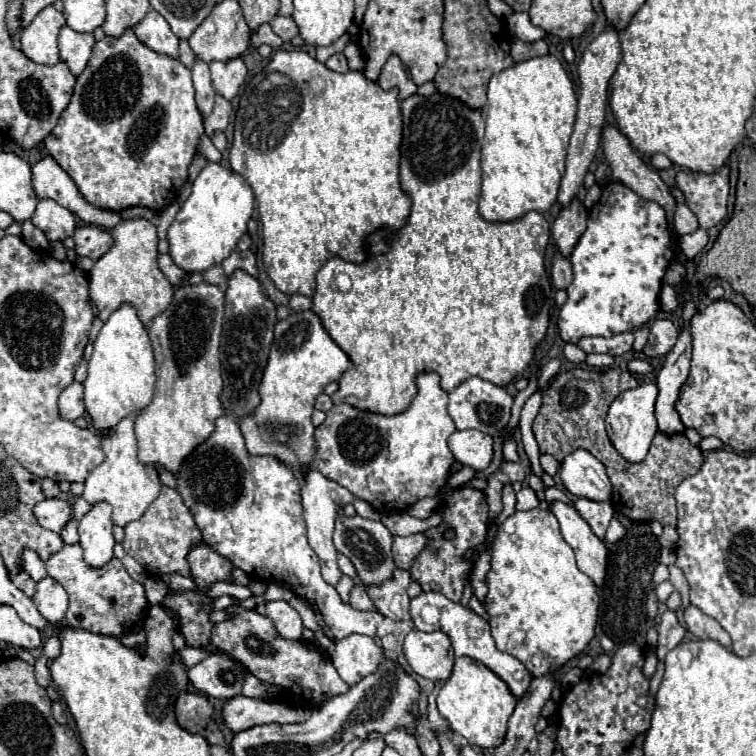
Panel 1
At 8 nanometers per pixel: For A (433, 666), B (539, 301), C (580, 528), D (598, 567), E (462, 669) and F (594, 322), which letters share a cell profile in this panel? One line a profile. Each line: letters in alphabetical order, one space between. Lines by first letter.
A
B
C D
E
F

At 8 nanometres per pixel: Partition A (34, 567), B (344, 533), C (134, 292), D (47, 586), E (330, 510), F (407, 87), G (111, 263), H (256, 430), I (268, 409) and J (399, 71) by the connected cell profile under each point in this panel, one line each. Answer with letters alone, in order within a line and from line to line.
A
B
C G
D
E
F J
H I

